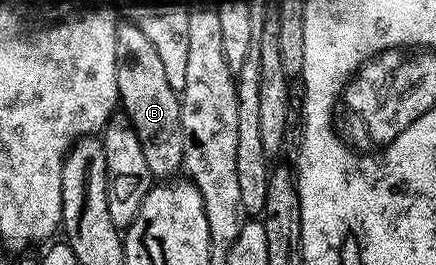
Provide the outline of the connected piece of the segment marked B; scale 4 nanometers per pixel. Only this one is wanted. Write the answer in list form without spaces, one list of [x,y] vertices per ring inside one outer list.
[[[119,22],[116,61],[120,107],[130,120],[132,129],[136,129],[136,137],[140,137],[140,149],[144,149],[144,161],[148,161],[151,176],[158,181],[173,180],[184,167],[182,101],[179,92],[168,85],[164,64],[160,62],[152,41],[148,41],[148,37],[132,22]]]

